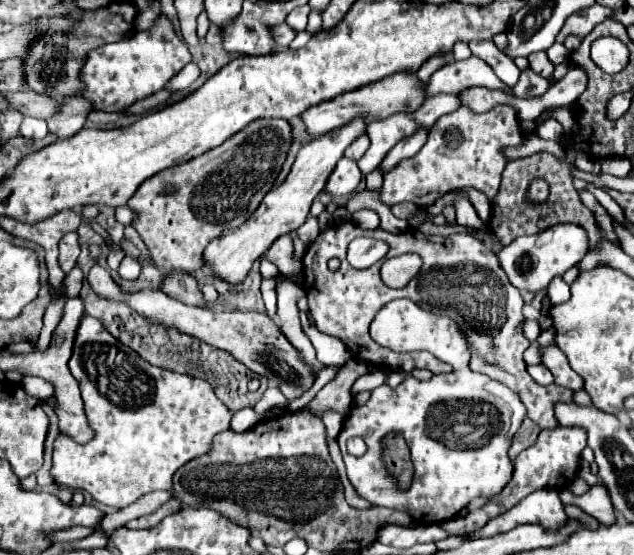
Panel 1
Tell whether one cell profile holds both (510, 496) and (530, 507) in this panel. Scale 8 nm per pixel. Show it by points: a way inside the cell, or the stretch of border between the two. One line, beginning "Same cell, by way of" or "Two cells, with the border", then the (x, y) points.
Two cells, with the border (485, 527), (489, 520), (508, 512), (513, 506), (520, 504), (521, 500), (524, 500), (529, 494), (537, 490), (554, 488), (558, 491)

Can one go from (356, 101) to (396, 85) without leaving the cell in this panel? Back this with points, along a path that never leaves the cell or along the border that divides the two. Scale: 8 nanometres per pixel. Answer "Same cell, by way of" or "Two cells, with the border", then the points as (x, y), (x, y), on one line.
Same cell, by way of (378, 95)

